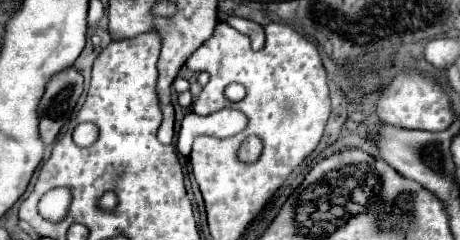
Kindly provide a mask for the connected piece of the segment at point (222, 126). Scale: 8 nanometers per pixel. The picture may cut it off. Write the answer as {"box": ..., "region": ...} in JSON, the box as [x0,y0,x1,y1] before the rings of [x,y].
{"box":[178,109,248,157],"region":[[[220,109],[208,117],[198,117],[194,113],[188,113],[182,121],[180,133],[178,133],[178,151],[188,157],[190,147],[196,135],[210,135],[210,137],[232,137],[240,133],[248,123],[246,115],[236,109]]]}

